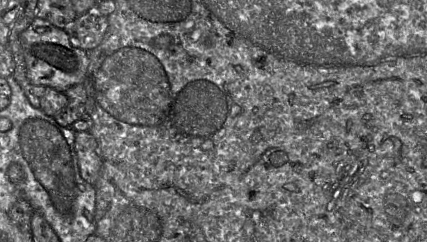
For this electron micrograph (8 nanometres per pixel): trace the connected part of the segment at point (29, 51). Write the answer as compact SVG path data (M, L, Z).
M38 17L20 33L19 38L23 49L27 78L32 84L65 92L74 85L85 82L89 67L88 52L74 46L66 30Z

